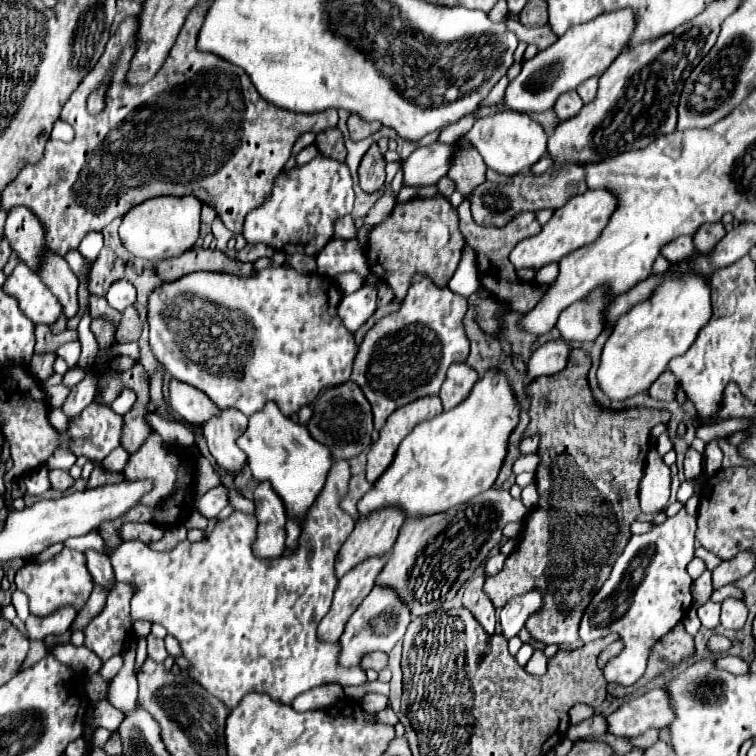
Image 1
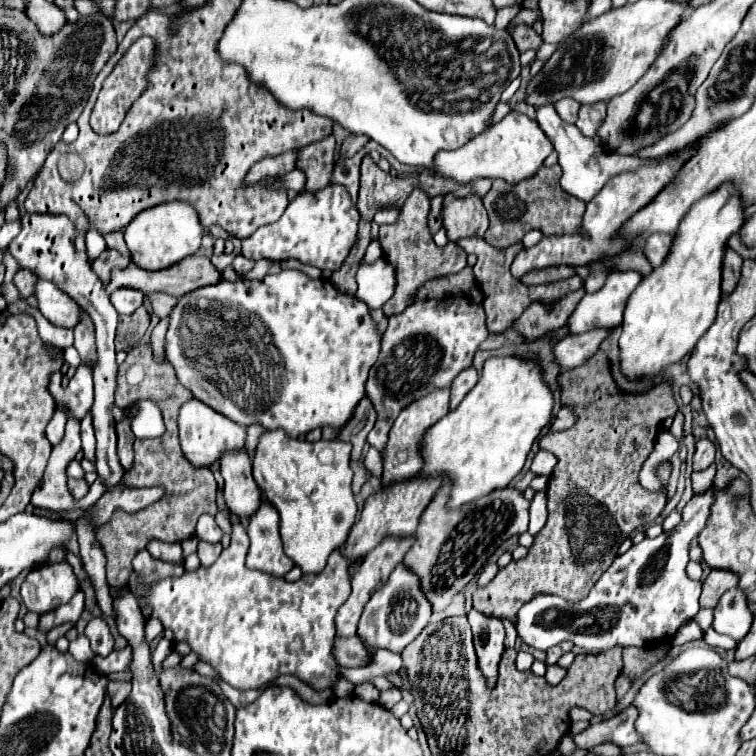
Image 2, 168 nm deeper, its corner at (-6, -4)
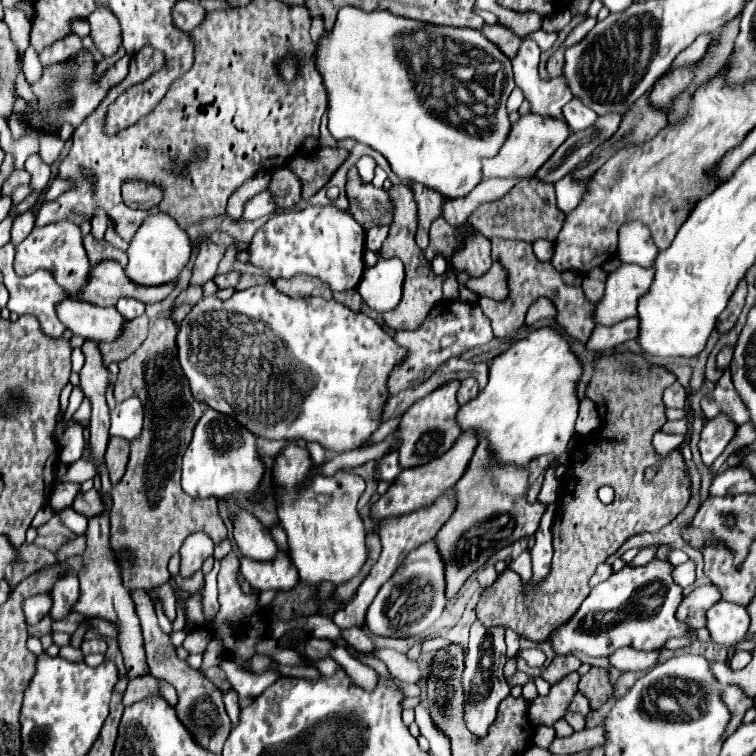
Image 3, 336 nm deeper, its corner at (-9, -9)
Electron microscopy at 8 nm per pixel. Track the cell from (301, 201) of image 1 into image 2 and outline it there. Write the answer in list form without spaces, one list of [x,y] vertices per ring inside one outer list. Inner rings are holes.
[[[328,185],[316,193],[302,191],[288,203],[284,215],[276,223],[260,227],[242,241],[242,255],[252,261],[298,259],[318,269],[338,271],[356,243],[358,221],[360,213],[356,211],[344,187]]]

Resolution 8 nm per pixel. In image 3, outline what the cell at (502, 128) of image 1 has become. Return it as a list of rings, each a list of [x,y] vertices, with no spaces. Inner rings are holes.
[[[525,114],[511,126],[511,132],[493,158],[483,158],[483,178],[531,178],[535,172],[551,158],[551,154],[567,140],[571,132],[567,130],[567,124],[563,120],[555,118],[543,118],[537,114]]]

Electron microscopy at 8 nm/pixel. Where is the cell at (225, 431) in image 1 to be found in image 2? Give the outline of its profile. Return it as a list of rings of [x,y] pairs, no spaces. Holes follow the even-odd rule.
[[[246,451],[224,455],[220,473],[224,479],[224,501],[228,511],[240,521],[250,519],[260,507],[260,489],[252,479],[252,465]]]

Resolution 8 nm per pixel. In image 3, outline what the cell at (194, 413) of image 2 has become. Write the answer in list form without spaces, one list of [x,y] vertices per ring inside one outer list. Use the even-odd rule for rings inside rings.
[[[207,408],[199,424],[195,424],[193,440],[183,456],[183,490],[195,498],[229,498],[251,492],[259,484],[263,472],[265,464],[259,460],[255,436],[231,416]]]

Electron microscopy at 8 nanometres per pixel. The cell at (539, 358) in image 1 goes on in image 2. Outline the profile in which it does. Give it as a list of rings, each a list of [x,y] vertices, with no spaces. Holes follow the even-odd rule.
[[[592,329],[580,335],[568,333],[564,339],[556,341],[554,355],[562,369],[574,369],[586,363],[602,345],[604,339],[608,339],[610,333],[606,329]]]

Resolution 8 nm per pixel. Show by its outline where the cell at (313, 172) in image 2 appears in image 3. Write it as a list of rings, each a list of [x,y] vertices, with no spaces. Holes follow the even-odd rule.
[[[289,166],[277,168],[273,172],[273,180],[269,184],[279,208],[291,208],[301,200],[301,180],[291,172]]]

